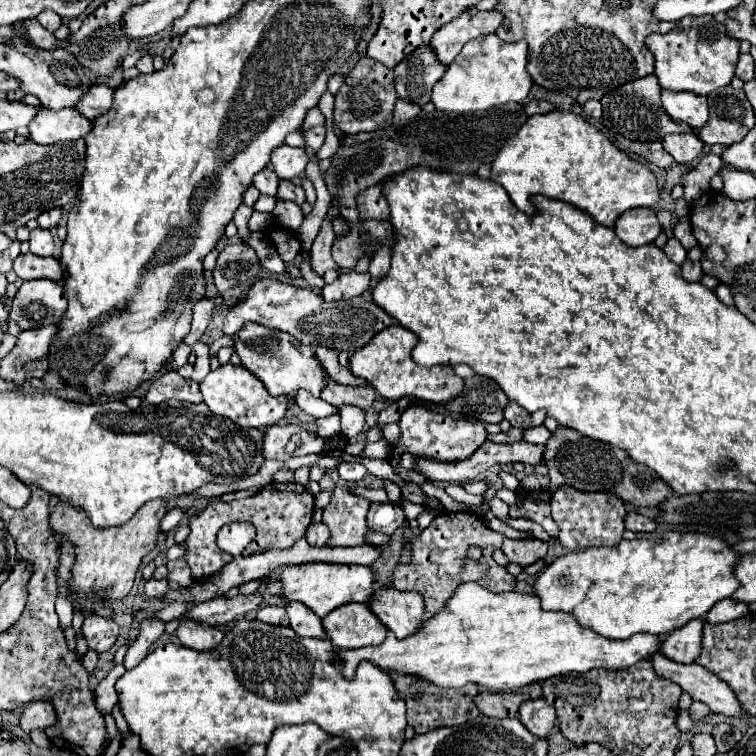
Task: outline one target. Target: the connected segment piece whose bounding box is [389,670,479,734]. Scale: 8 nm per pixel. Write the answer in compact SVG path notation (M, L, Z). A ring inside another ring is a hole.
M391 670L389 676L391 676L399 696L407 704L407 722L415 728L417 734L423 734L423 732L429 732L429 730L441 728L441 726L459 726L459 724L475 720L479 716L479 710L473 704L473 696L479 692L479 688L475 684L467 684L463 688L439 688L413 674L401 674L401 672Z

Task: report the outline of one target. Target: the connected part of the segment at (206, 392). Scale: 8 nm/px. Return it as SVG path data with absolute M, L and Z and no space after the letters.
M223 364L217 370L209 372L199 384L199 388L203 394L203 402L209 406L213 414L225 416L241 428L273 426L285 416L289 404L287 396L271 396L263 388L263 384L255 376L251 376L251 372L247 372L243 366L233 366L233 364Z

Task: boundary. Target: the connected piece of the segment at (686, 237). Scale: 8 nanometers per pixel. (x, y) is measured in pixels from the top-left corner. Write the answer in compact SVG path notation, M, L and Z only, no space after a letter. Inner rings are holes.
M687 216L679 218L679 222L673 226L673 236L683 244L685 250L691 250L691 248L697 246L697 240L695 240L695 236L691 232L691 222L687 220Z

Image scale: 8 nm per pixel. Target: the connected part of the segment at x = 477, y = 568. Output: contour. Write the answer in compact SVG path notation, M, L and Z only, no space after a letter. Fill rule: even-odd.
M449 512L443 516L437 516L429 528L425 528L419 536L413 534L411 526L403 528L403 540L411 544L411 562L409 564L397 564L393 570L393 588L397 590L415 590L425 596L425 616L431 618L439 614L445 604L449 602L451 594L457 590L457 586L467 582L477 582L483 588L491 592L509 592L515 588L515 576L507 572L507 568L499 566L491 554L495 548L507 548L509 560L527 560L527 566L537 562L547 554L547 544L543 540L513 540L503 534L493 532L481 516L473 512ZM479 546L481 558L471 560L469 548Z

